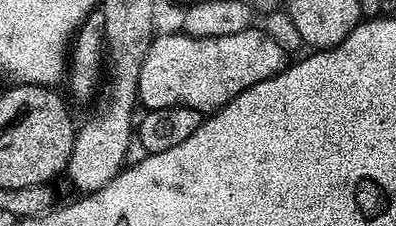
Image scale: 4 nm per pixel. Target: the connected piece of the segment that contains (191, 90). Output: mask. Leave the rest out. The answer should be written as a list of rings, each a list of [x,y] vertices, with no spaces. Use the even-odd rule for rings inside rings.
[[[262,28],[241,30],[235,34],[215,38],[193,38],[185,32],[177,33],[159,33],[140,64],[138,101],[146,110],[187,106],[199,110],[204,116],[209,116],[236,96],[240,96],[240,92],[252,88],[252,84],[260,84],[260,80],[268,80],[279,74],[288,62],[287,51],[283,50],[281,44],[266,34]]]

